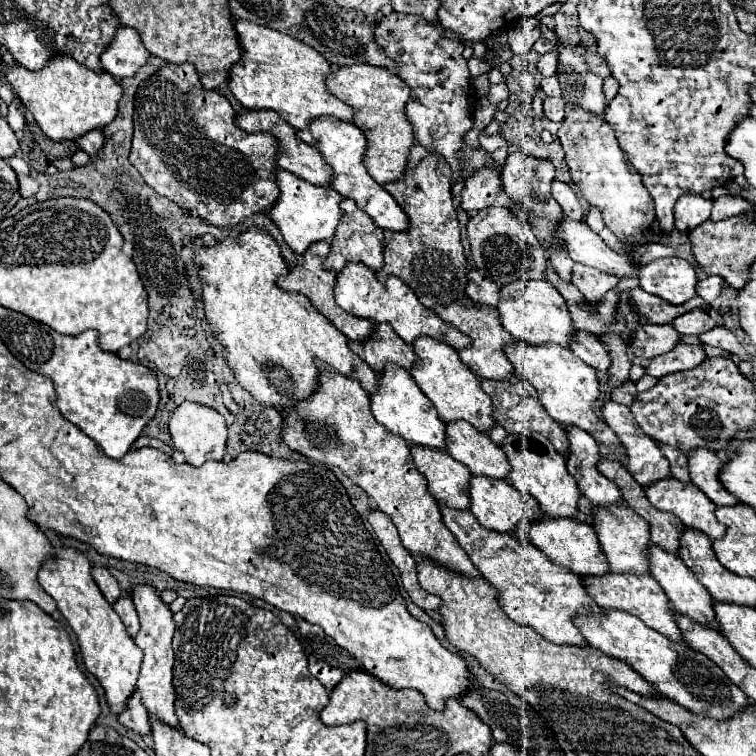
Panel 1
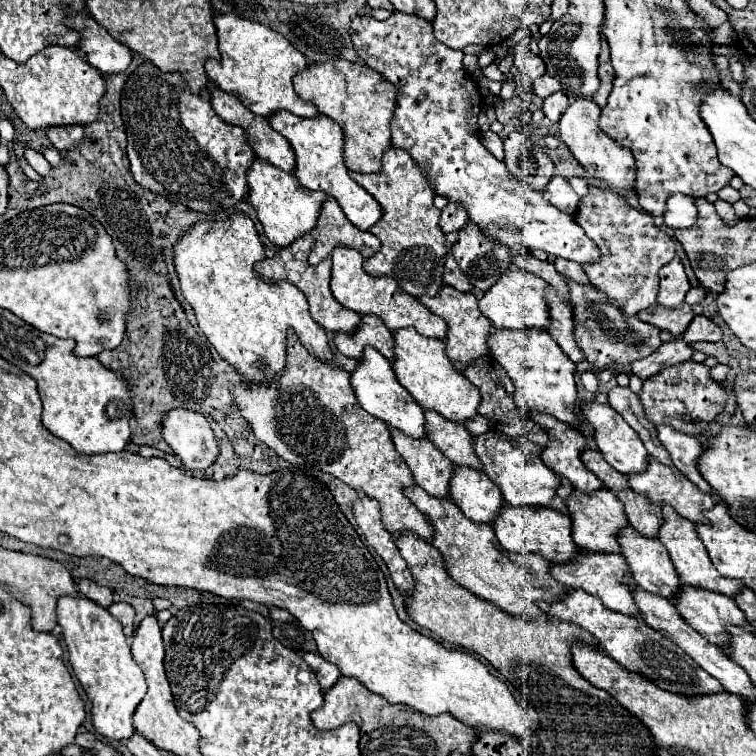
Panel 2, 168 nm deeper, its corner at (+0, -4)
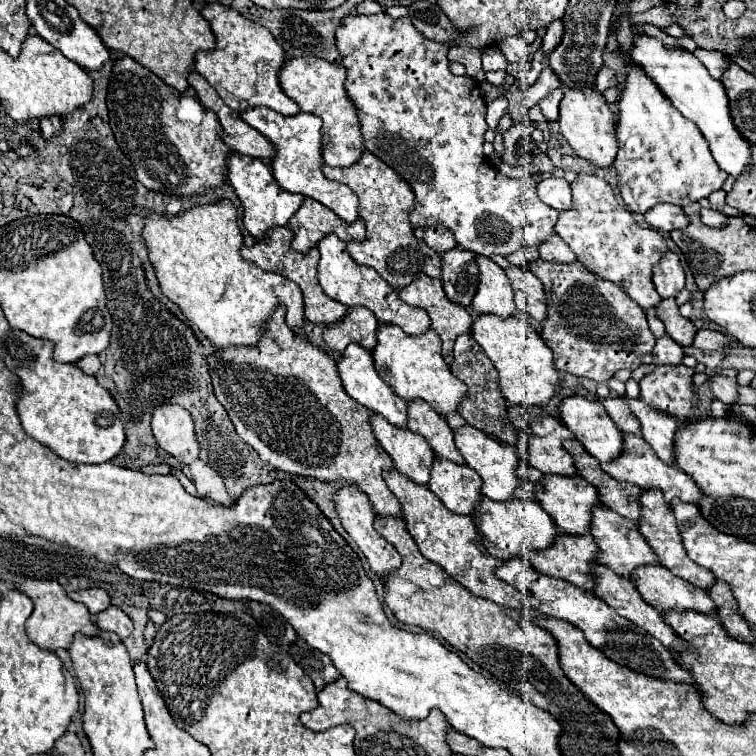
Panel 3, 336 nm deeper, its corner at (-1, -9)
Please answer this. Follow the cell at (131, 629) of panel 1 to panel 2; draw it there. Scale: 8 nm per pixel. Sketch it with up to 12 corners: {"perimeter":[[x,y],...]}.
{"perimeter":[[127,603],[107,607],[123,625],[127,637],[133,635],[133,607]]}

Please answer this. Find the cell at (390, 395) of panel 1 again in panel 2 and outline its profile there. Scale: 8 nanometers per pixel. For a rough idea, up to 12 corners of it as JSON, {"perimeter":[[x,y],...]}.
{"perimeter":[[373,347],[351,373],[359,405],[409,437],[425,415]]}

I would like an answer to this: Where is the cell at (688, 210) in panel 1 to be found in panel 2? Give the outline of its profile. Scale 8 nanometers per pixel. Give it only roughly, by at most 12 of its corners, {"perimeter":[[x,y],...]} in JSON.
{"perimeter":[[667,199],[663,221],[671,229],[687,229],[697,219],[695,199]]}

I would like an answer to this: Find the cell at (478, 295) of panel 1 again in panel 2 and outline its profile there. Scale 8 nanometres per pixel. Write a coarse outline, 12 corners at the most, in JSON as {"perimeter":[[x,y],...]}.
{"perimeter":[[451,253],[445,255],[443,281],[459,291],[473,291],[473,285]]}

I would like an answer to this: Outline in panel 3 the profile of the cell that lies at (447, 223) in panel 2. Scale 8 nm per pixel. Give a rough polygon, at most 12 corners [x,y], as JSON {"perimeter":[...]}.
{"perimeter":[[440,224],[424,232],[424,242],[446,252],[456,246],[454,234]]}

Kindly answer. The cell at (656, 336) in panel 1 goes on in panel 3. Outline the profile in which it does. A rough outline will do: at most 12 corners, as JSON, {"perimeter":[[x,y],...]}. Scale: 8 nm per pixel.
{"perimeter":[[528,264],[560,372],[606,382],[656,338],[622,288],[572,264]]}

